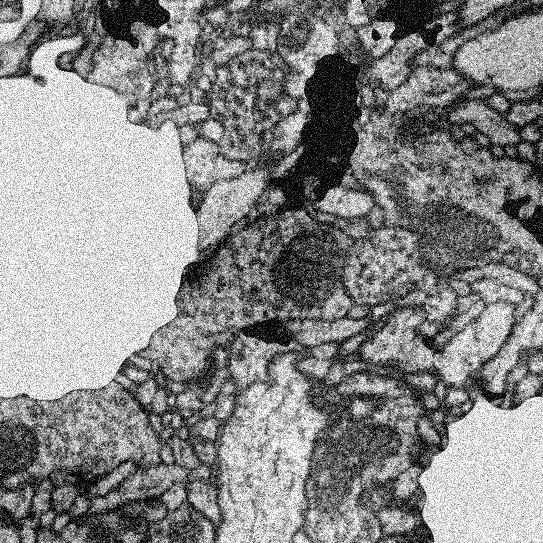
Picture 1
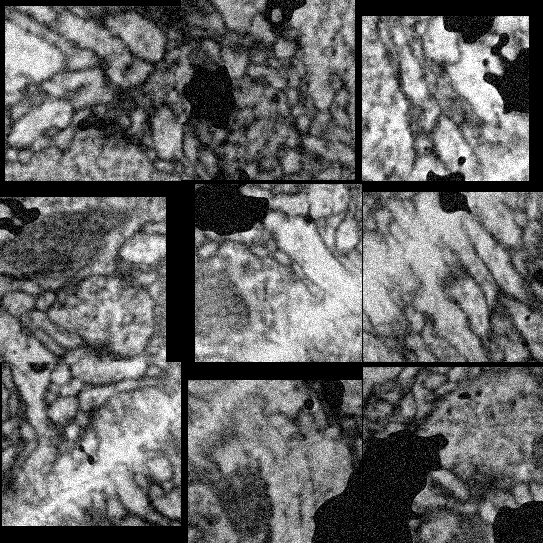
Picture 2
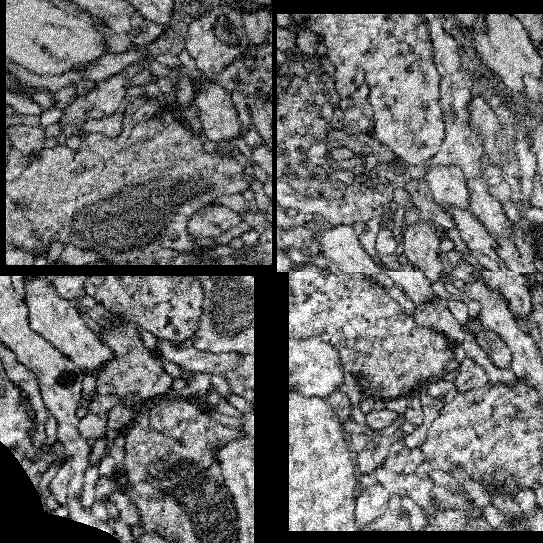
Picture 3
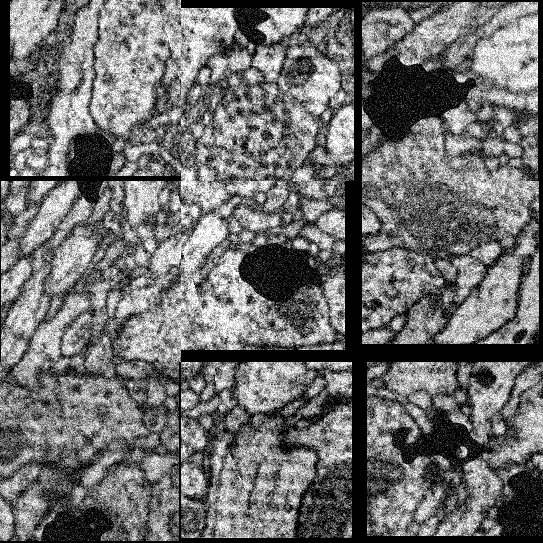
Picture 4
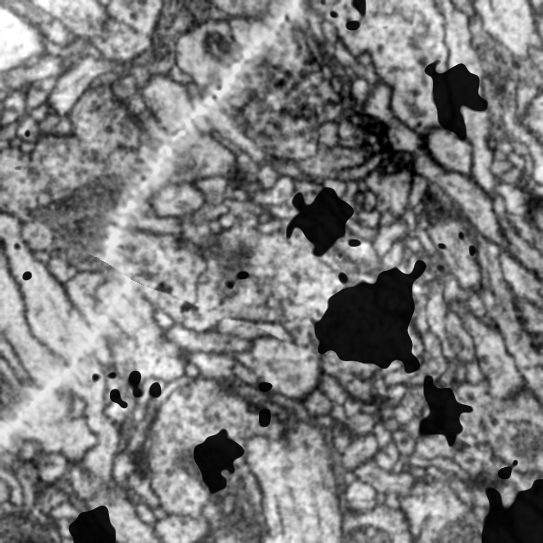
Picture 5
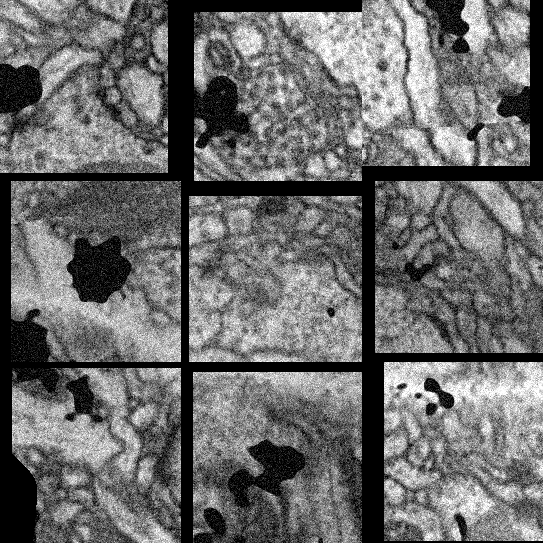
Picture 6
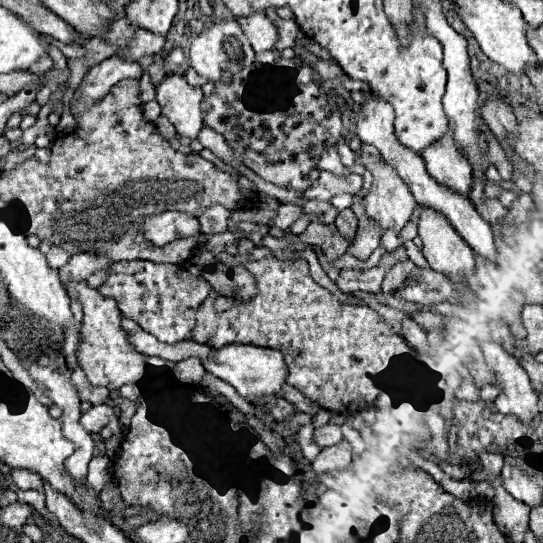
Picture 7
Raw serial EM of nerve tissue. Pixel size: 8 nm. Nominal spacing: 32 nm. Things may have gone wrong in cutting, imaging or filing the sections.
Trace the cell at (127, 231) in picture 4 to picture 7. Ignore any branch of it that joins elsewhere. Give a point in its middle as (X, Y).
(391, 203)

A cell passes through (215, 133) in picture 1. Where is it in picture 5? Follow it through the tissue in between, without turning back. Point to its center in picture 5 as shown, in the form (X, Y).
(328, 135)

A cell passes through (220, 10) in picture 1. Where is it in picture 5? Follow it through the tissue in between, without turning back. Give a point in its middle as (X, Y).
(315, 19)

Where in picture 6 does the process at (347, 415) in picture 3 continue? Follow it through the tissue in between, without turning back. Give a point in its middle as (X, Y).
(335, 409)

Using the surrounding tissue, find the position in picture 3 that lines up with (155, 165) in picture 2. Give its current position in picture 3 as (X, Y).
(204, 148)

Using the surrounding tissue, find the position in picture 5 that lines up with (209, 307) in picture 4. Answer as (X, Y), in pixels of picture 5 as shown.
(315, 282)

